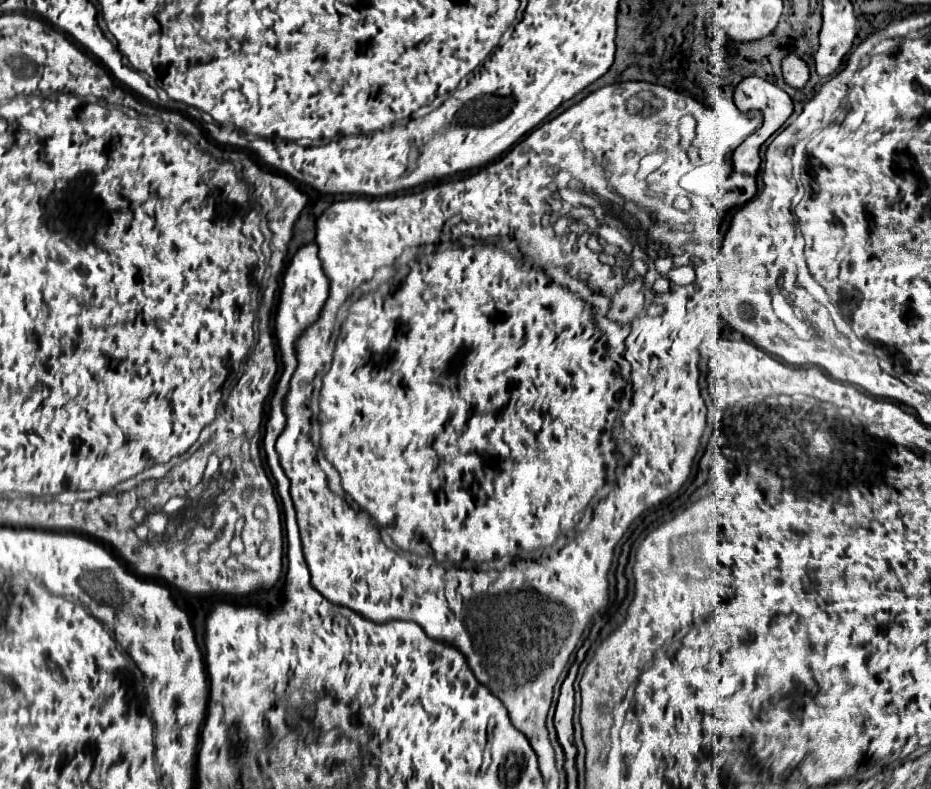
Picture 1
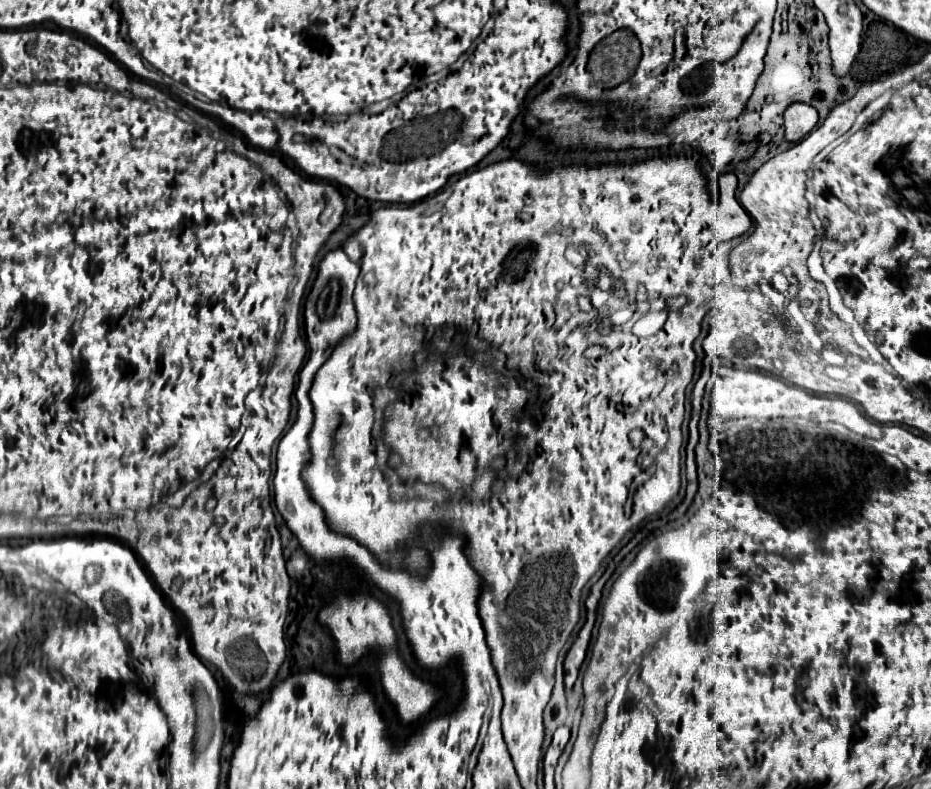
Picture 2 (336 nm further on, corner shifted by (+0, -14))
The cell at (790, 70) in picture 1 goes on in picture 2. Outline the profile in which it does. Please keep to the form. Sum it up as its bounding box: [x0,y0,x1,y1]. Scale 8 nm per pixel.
[785,102,819,142]

